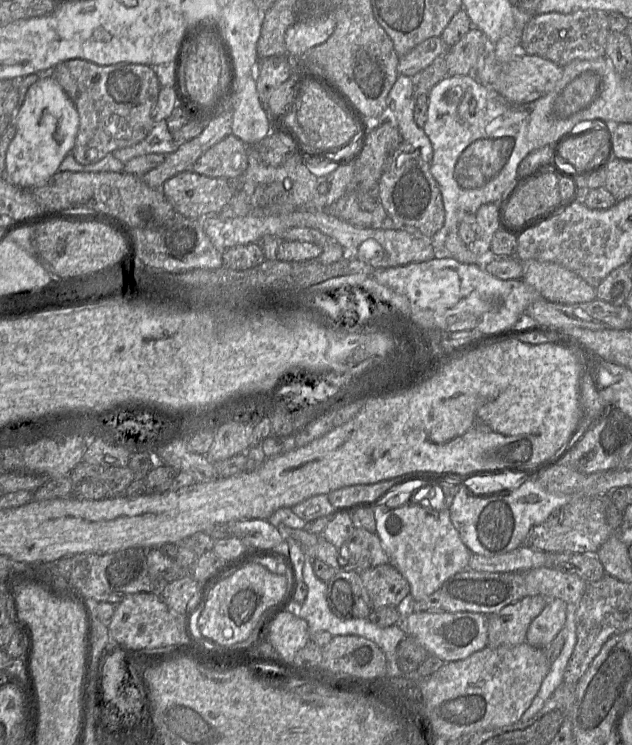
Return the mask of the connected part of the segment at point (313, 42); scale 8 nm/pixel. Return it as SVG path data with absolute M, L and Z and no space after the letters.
M333 17L296 22L285 34L288 55L301 57L309 49L323 44L334 32L335 27Z

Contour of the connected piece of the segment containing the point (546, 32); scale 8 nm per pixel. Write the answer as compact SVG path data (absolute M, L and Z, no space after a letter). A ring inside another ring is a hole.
M597 9L573 13L548 12L534 15L526 24L520 52L537 55L562 67L574 60L594 60L606 57L606 43L611 32L608 14Z

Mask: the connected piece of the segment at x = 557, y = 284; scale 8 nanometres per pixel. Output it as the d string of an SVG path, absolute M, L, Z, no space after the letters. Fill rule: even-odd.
M526 260L521 263L523 269L521 280L550 302L578 304L598 299L596 288L559 264L537 260Z

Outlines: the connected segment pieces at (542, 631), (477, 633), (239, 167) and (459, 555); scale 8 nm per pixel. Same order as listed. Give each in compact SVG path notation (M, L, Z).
M547 599L542 612L532 620L526 643L535 648L546 648L563 629L568 604L561 599Z
M407 612L399 625L407 636L414 638L424 647L428 655L436 656L445 663L465 659L488 646L488 616L482 613Z
M229 134L202 154L189 171L212 178L235 180L244 173L247 164L248 146Z
M433 484L422 489L394 488L394 491L395 497L392 505L390 501L387 501L373 508L376 534L389 557L389 564L394 566L407 580L411 599L418 601L433 594L454 574L467 569L472 552L463 543L451 522L449 507L443 501L444 485Z

